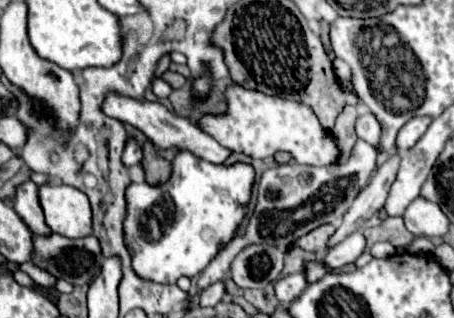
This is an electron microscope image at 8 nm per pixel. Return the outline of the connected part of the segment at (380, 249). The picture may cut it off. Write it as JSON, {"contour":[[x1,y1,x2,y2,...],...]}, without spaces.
{"contour":[[378,242,378,244,374,244,370,248,370,254,374,258,388,258,388,256,394,256,396,254,396,248,392,244,388,244,388,242]]}

